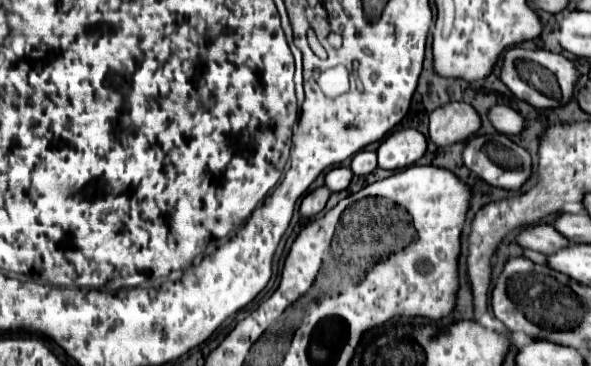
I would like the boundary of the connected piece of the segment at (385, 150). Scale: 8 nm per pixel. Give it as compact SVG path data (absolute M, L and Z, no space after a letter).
M398 129L380 143L376 153L382 169L404 169L426 153L426 137L416 129Z

